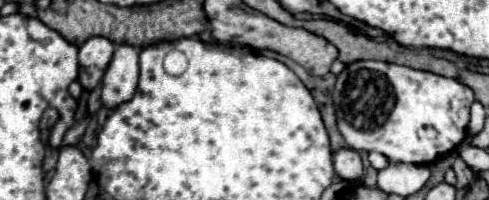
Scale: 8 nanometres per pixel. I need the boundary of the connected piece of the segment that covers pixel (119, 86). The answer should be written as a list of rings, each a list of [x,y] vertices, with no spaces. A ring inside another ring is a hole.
[[[119,45],[101,83],[101,101],[113,109],[133,97],[139,79],[139,53],[131,45]]]

